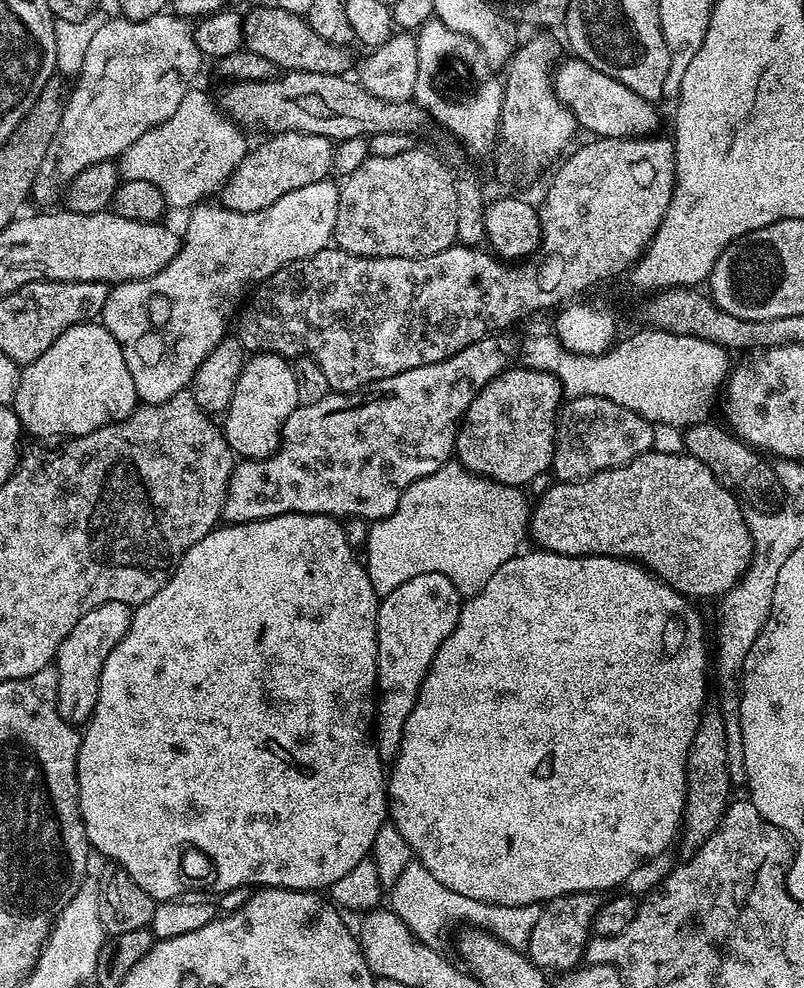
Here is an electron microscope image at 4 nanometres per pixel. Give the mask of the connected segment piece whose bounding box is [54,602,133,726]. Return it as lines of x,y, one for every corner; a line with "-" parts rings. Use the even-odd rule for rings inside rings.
106,602
90,610
70,630
70,634
56,651
54,667
58,674
56,709
73,726
87,725
98,702
100,675
106,658
115,650
117,642
128,633
133,609
122,602

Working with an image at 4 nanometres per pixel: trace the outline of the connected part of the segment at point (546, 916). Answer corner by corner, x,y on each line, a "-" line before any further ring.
572,892
549,901
527,937
529,960
544,972
565,972
577,967
589,938
592,938
592,922
603,901
603,897
594,892

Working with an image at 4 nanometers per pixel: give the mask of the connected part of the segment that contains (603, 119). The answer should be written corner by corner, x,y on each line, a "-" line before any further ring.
568,58
554,72
556,94
566,101
581,129
589,128
593,137
601,136
650,136
657,131
660,116
653,101
634,94
622,82
594,70
584,60

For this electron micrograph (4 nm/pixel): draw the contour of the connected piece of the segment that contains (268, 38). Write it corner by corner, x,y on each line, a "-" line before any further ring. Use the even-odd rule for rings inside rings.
274,4
245,17
244,39
247,51
272,60
283,71
339,75
348,66
347,51
341,45
326,42
299,13
282,10

